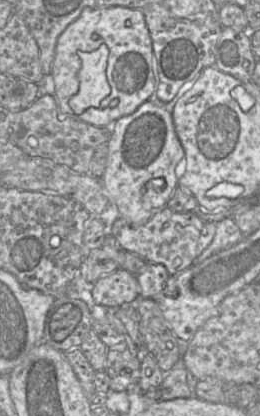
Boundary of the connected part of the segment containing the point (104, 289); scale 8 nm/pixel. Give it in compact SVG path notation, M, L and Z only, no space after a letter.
M118 269L102 276L90 287L90 301L110 308L134 305L140 298L140 287L136 275Z

